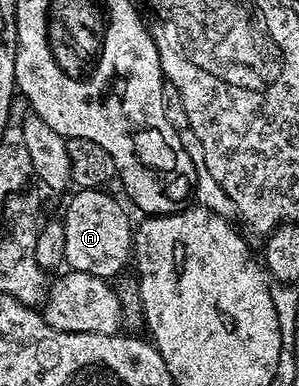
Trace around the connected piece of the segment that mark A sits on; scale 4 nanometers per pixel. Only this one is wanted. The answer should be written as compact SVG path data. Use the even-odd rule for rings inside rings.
M84 188L76 191L76 196L67 204L67 213L61 216L65 226L65 264L70 271L84 272L104 278L118 277L133 256L133 220L127 217L127 212L107 193L98 188Z

